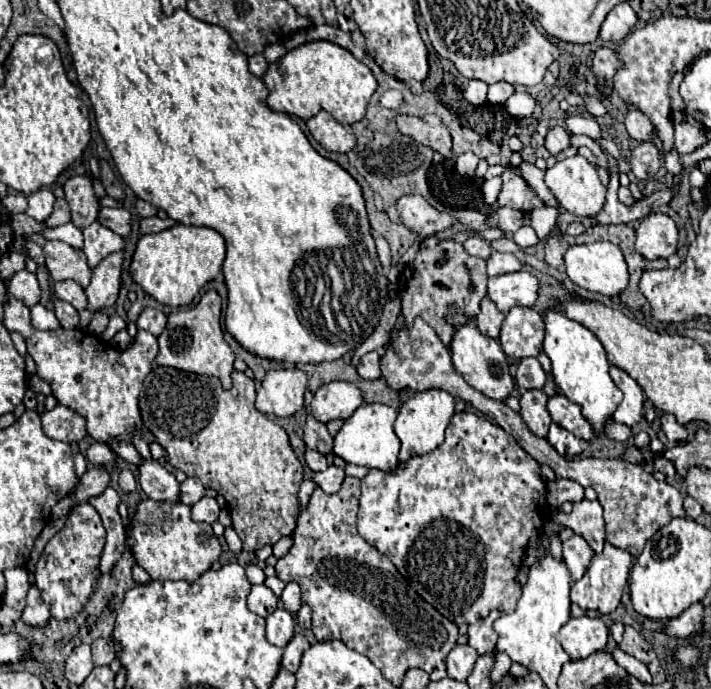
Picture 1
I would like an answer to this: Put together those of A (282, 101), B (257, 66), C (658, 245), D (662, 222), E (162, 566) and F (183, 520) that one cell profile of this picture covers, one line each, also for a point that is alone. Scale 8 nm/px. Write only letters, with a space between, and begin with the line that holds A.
A
B
C D
E F

